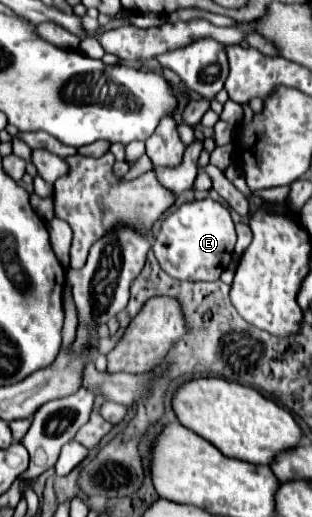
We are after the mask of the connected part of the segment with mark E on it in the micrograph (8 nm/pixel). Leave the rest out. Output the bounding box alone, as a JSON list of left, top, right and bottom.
[153,198,235,280]

